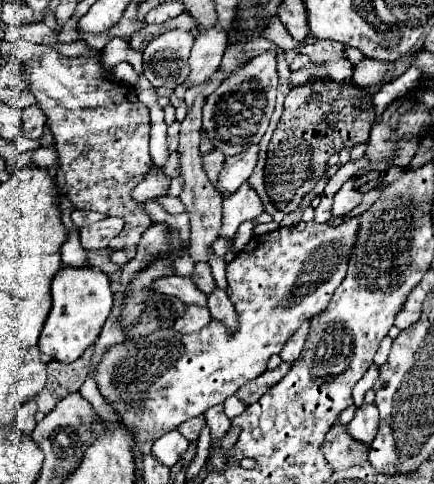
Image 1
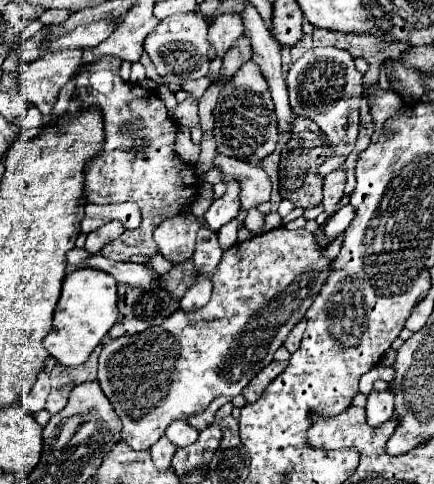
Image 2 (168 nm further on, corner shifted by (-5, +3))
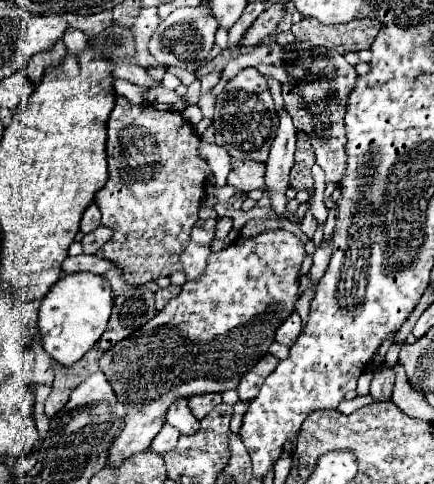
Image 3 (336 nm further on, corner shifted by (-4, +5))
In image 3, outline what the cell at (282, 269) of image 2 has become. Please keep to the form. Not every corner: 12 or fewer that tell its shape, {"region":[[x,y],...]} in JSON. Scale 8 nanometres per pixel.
{"region":[[305,244],[211,252],[99,368],[149,450],[177,398],[237,388],[295,310]]}

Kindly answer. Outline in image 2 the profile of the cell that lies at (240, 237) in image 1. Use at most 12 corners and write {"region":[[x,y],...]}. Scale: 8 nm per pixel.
{"region":[[257,208],[248,211],[244,226],[254,235],[264,232],[264,218]]}

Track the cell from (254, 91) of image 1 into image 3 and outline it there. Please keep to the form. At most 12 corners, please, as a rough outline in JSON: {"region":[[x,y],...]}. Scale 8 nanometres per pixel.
{"region":[[245,68],[217,96],[215,144],[267,162],[277,110]]}

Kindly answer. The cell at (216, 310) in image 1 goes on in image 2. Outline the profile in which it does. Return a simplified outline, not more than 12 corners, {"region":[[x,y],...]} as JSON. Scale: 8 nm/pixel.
{"region":[[198,232],[194,264],[202,276],[214,276],[222,258],[216,232]]}

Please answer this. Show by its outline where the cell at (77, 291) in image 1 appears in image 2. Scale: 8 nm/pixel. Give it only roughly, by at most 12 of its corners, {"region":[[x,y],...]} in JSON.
{"region":[[70,272],[44,348],[82,364],[118,318],[116,280]]}

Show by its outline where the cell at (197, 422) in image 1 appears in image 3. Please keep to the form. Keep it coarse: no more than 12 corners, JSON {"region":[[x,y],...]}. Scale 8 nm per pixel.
{"region":[[199,394],[189,408],[199,420],[221,404],[221,394]]}

